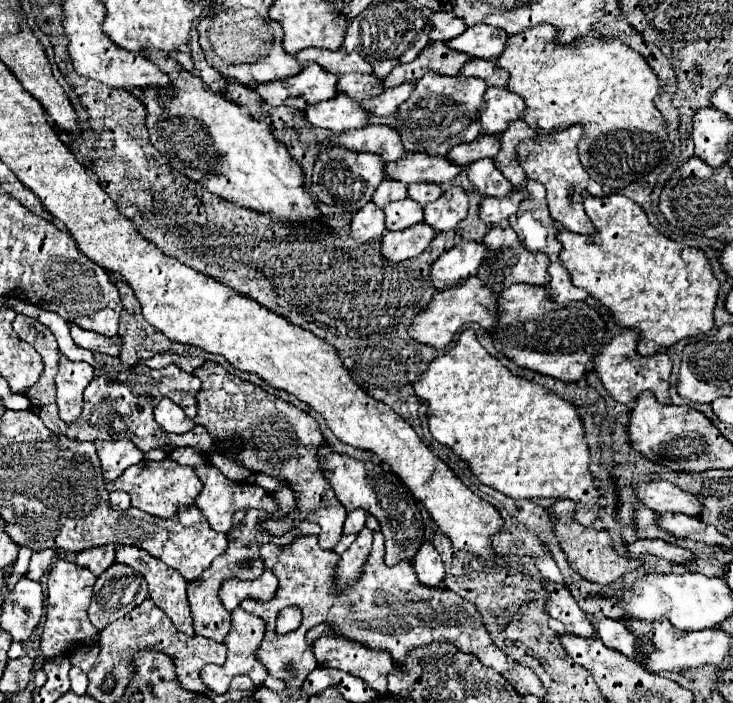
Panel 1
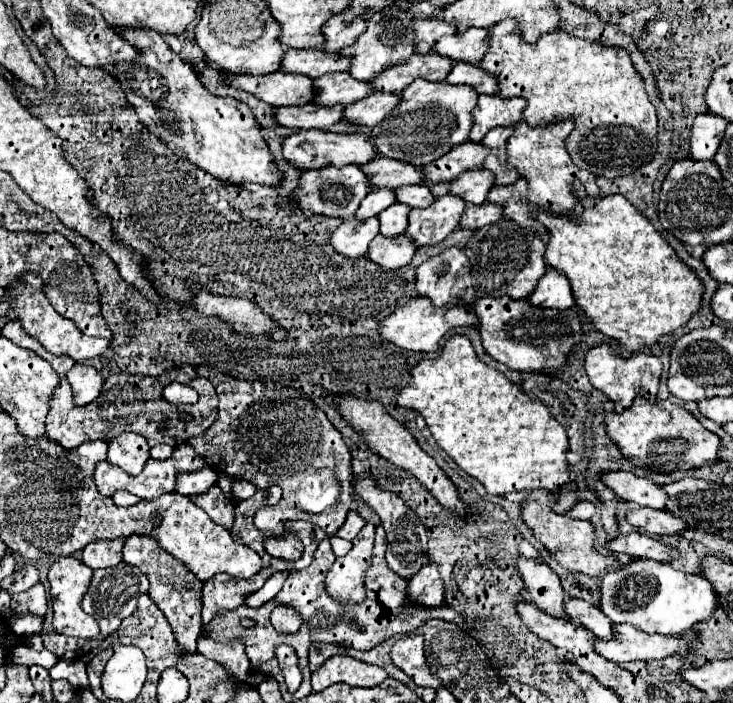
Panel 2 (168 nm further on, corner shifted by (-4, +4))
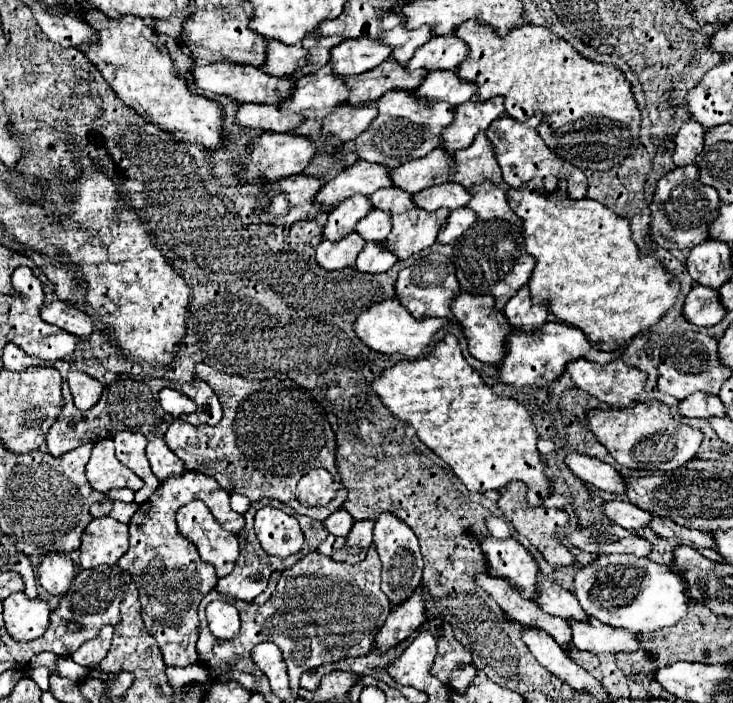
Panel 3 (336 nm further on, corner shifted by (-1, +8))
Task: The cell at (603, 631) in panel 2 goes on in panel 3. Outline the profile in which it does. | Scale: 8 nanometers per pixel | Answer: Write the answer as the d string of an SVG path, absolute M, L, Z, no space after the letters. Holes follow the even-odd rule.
M541 576L539 578L539 590L535 596L537 606L551 614L551 616L559 616L563 620L587 620L587 614L583 612L583 608L579 608L579 602L575 600L575 596L571 596L569 590L563 590L559 584L555 584L549 576Z

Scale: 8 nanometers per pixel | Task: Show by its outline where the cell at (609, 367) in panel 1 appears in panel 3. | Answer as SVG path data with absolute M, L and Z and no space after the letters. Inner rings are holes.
M579 358L579 360L573 360L571 364L567 364L567 374L571 376L575 388L595 396L601 402L607 402L613 408L625 408L625 406L635 404L635 398L641 394L641 390L645 386L645 374L639 372L637 368L627 366L623 360L613 360L605 366L601 366L601 364L589 362L585 358Z

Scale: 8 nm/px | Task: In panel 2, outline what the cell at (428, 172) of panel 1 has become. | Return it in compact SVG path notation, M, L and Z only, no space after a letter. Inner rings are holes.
M386 156L370 160L368 164L360 168L366 172L366 176L370 176L370 184L376 188L398 188L406 184L424 184L422 166L404 164L400 160L392 160Z

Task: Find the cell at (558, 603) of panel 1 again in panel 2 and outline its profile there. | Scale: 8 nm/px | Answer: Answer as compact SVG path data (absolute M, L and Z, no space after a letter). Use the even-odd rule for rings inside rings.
M526 558L518 560L518 570L522 572L530 600L546 614L568 620L568 614L564 612L564 588L558 574L548 564L538 564Z

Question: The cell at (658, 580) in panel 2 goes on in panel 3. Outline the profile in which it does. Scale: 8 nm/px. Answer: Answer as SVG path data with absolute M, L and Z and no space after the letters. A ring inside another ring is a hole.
M601 554L595 562L579 568L573 576L573 594L587 616L629 632L649 632L677 624L687 614L685 582L665 564L631 554Z

